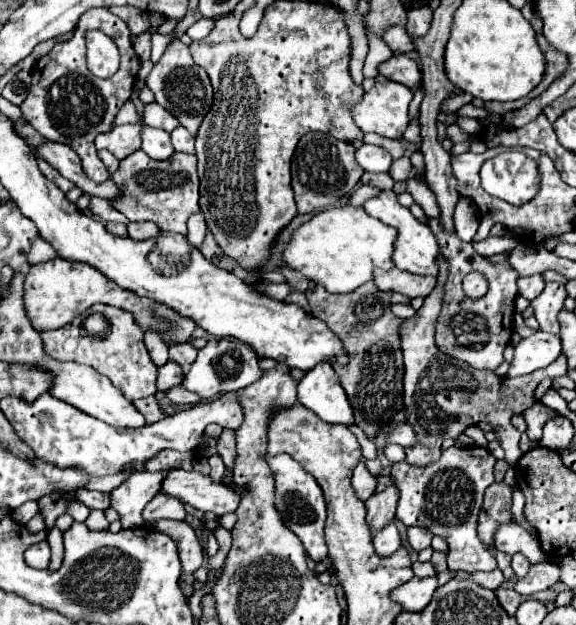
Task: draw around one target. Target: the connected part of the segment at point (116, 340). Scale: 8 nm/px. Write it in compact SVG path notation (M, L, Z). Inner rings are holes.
M95 304L77 316L71 324L41 334L43 350L57 362L79 362L107 376L129 400L153 396L157 392L157 366L143 344L143 330L125 310Z

